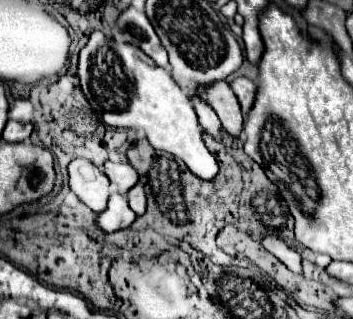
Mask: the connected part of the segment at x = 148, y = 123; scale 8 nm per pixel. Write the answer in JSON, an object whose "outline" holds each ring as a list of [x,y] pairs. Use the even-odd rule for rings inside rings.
{"outline":[[[91,31],[89,41],[79,53],[79,79],[83,95],[93,107],[101,109],[105,125],[143,129],[155,149],[165,149],[171,155],[181,157],[197,177],[209,181],[217,175],[219,165],[201,139],[201,127],[191,99],[179,89],[165,69],[157,67],[133,43],[117,43],[115,39],[105,37],[103,31]],[[125,79],[131,81],[131,85],[123,87],[121,81]]]}

